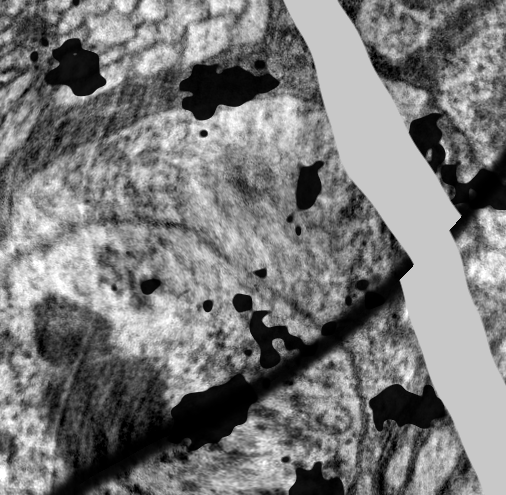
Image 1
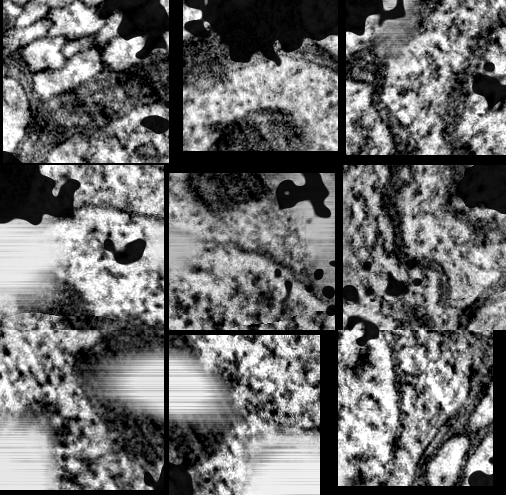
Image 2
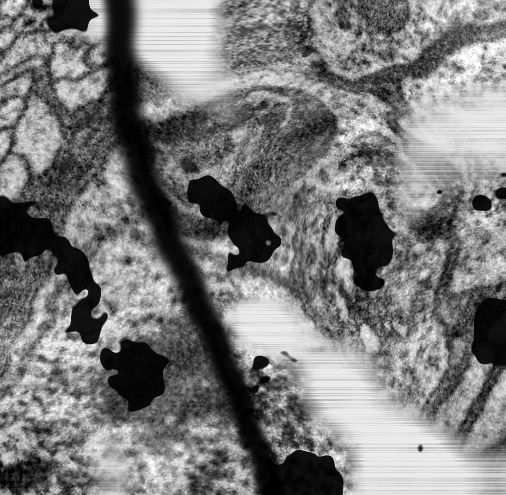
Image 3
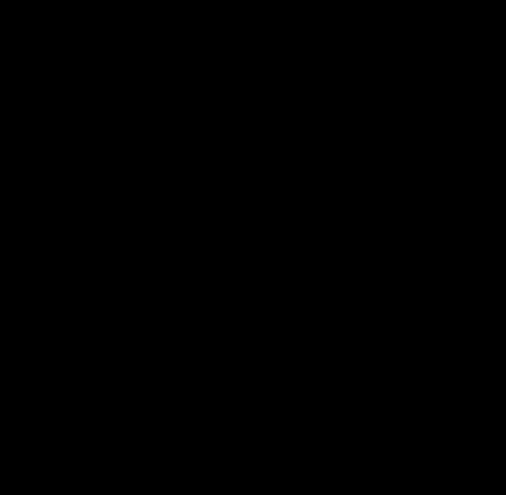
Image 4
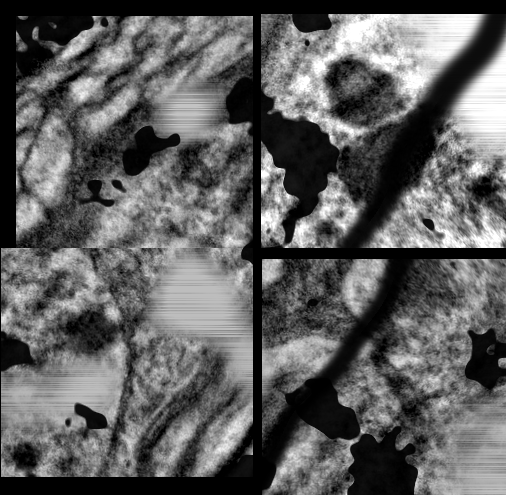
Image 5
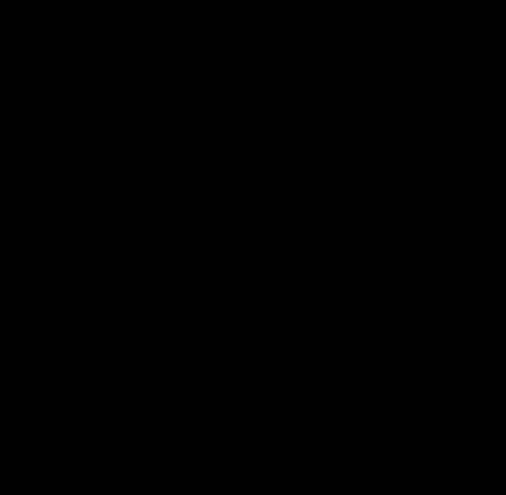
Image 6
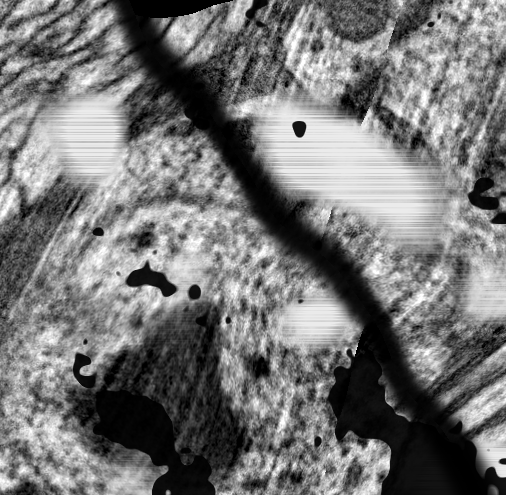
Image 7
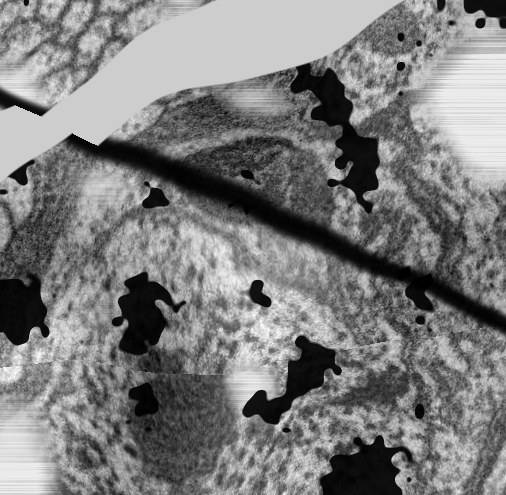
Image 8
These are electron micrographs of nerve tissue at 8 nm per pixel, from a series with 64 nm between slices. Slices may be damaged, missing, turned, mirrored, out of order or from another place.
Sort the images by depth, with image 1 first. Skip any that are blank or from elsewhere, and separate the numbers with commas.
1, 2, 5, 7, 3, 8

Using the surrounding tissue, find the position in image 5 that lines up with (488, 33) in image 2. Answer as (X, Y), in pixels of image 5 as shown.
(500, 306)

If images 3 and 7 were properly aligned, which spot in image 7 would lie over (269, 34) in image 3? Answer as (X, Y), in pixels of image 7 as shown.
(263, 64)

